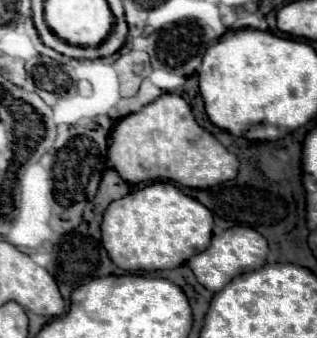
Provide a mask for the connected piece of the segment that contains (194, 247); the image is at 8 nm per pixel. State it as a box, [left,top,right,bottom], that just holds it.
[101,182,213,272]

